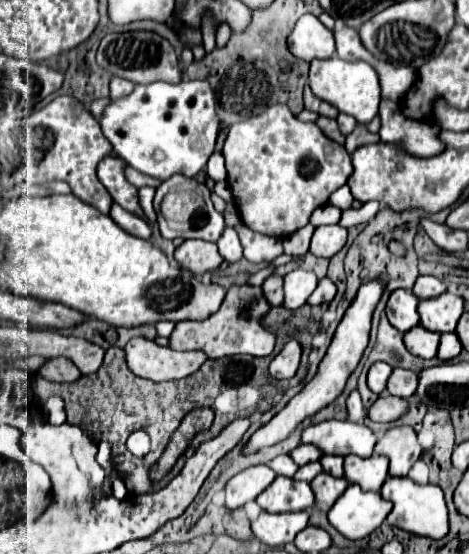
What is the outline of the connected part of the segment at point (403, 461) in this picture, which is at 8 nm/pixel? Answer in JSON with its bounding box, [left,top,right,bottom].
[374,426,422,476]

